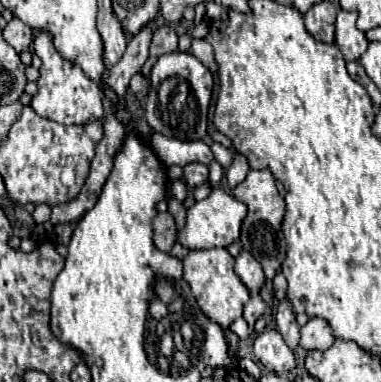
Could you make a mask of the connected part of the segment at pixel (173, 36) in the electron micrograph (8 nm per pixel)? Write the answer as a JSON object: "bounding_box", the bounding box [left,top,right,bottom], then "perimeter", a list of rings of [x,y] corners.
{"bounding_box":[141,25,177,77],"perimeter":[[[163,25],[163,27],[157,27],[155,35],[153,35],[153,41],[151,41],[151,53],[149,53],[149,59],[147,63],[143,65],[141,73],[145,77],[149,77],[151,73],[151,67],[155,65],[155,61],[165,55],[165,53],[171,53],[171,51],[177,51],[177,33],[173,27],[169,25]]]}

